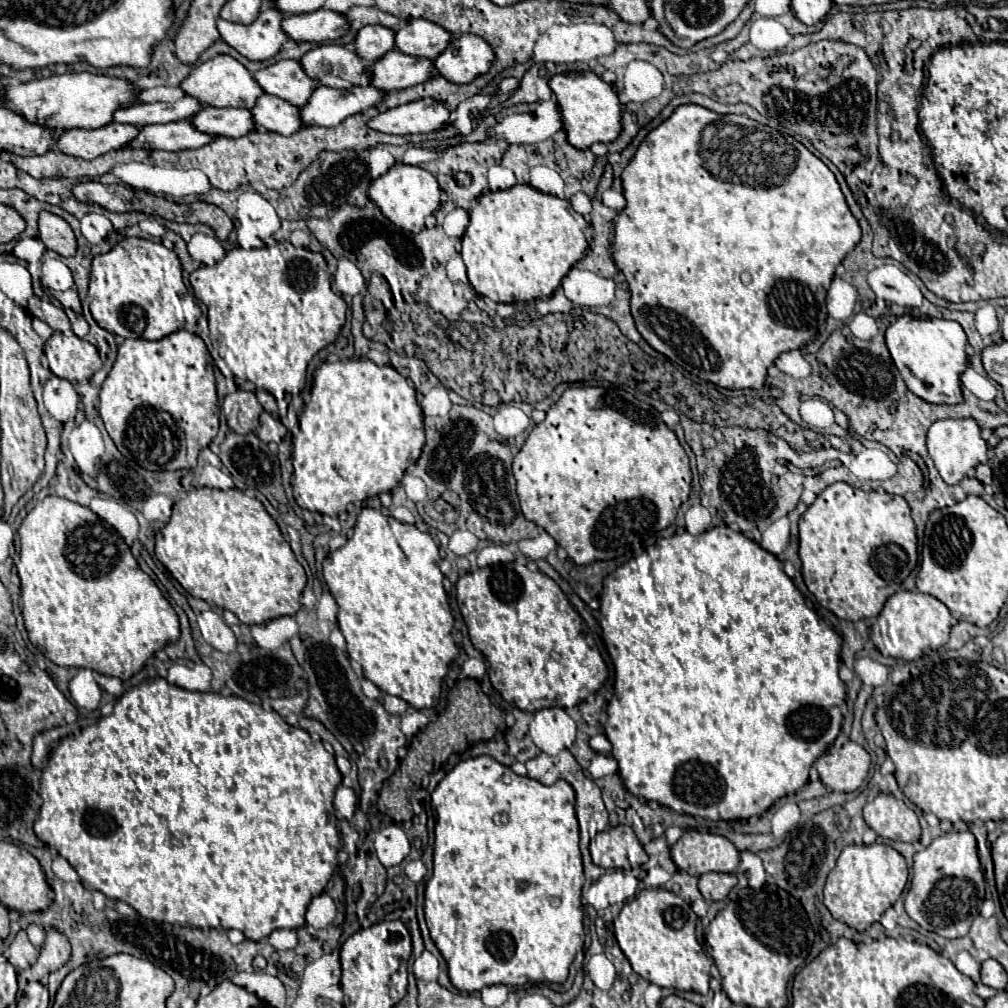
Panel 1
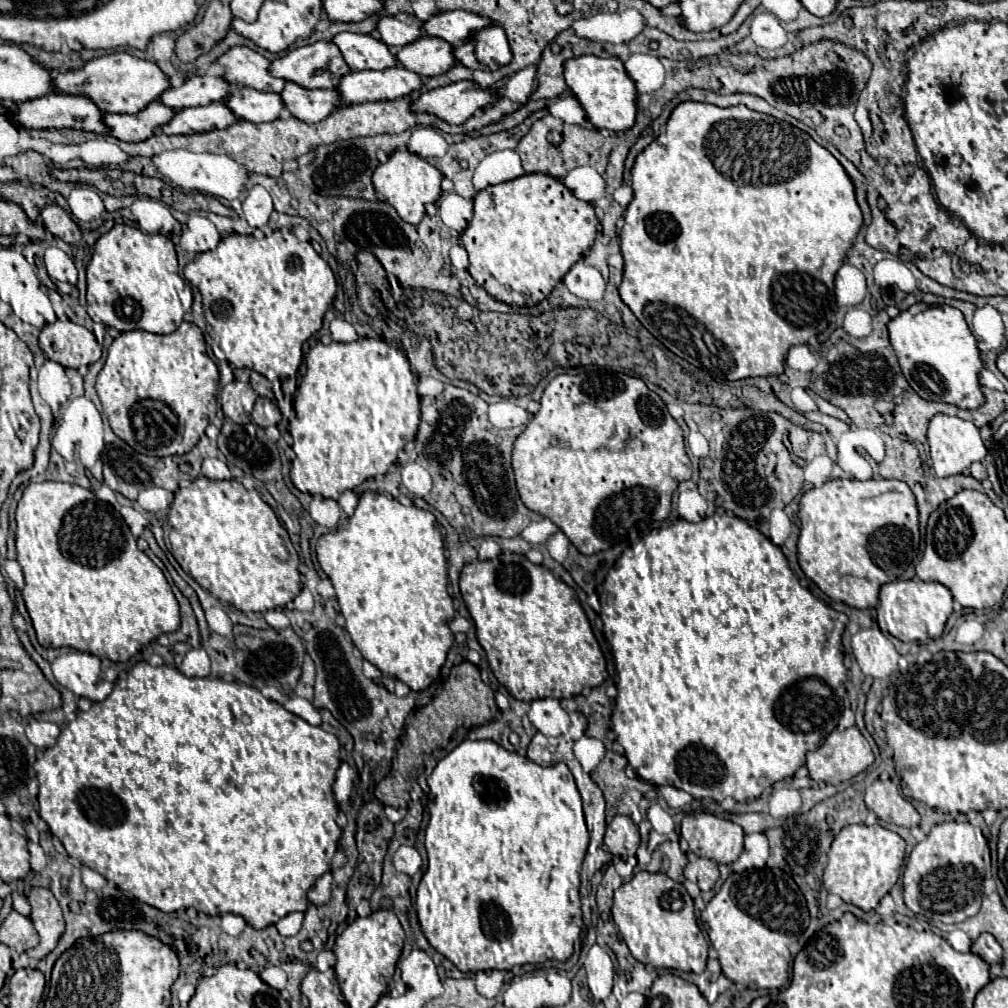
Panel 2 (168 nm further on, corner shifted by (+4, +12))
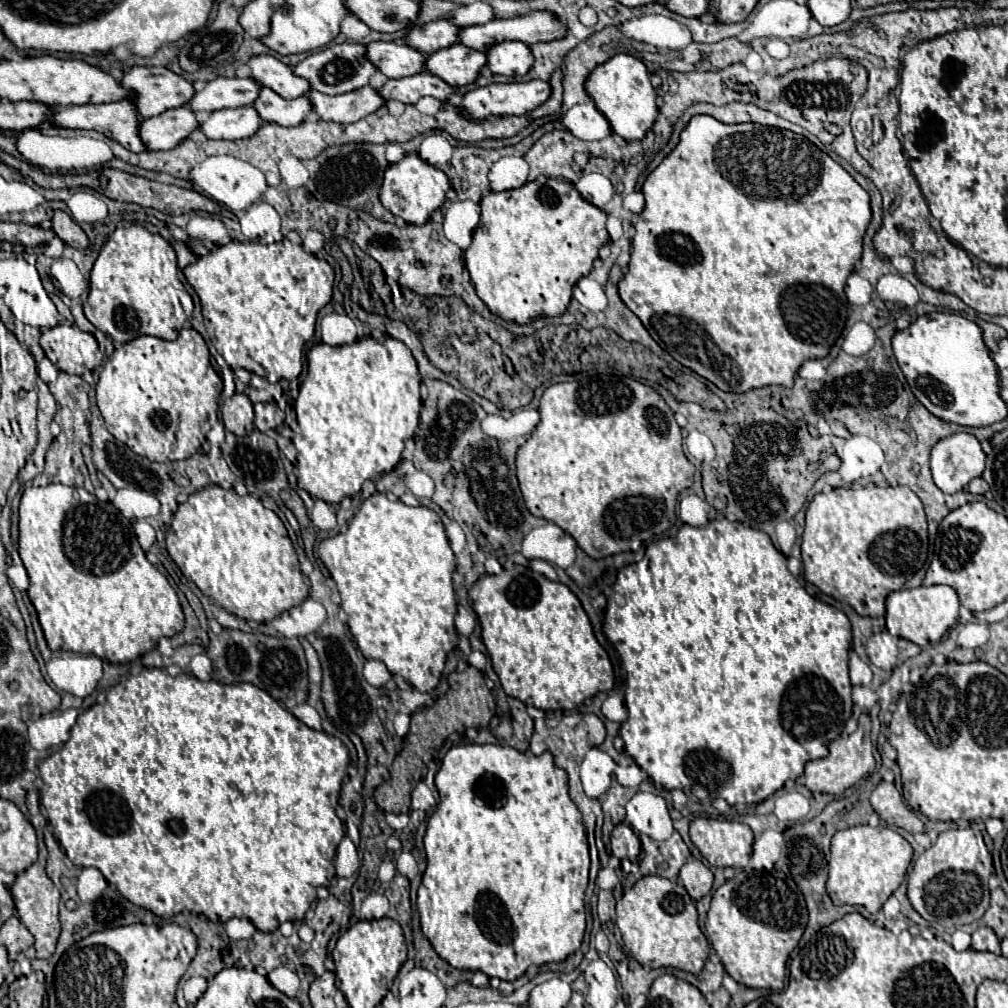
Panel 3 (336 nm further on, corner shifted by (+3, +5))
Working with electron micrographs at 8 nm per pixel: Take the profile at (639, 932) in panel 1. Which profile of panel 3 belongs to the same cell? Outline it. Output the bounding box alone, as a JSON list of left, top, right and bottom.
[617,877,709,975]

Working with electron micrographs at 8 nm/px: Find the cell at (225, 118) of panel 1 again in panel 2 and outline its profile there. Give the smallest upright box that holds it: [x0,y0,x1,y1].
[226,86,284,122]

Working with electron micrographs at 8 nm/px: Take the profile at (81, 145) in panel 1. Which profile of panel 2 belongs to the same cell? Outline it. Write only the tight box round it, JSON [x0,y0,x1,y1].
[104,100,174,142]

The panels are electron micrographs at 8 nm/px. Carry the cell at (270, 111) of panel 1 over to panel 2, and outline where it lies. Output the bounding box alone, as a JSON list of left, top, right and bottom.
[280,82,340,124]

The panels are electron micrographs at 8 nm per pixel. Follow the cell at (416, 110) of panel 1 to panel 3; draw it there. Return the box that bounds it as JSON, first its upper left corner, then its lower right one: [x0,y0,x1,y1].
[457,81,551,123]

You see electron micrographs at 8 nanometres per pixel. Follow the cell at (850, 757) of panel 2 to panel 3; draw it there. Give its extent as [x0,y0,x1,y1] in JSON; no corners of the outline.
[803,715,875,795]

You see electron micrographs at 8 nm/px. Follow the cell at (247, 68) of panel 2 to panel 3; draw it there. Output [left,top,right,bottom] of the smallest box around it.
[247,55,309,99]

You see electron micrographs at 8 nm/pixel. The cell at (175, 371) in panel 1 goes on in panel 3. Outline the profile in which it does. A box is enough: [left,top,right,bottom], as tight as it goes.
[97,327,223,463]

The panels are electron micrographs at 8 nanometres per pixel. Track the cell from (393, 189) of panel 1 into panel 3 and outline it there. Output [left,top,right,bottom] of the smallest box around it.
[379,153,451,225]

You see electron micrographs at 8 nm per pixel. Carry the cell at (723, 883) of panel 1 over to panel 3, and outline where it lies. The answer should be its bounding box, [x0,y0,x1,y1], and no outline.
[681,859,713,901]

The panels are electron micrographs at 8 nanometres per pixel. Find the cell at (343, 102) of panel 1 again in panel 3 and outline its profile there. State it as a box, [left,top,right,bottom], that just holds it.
[377,73,453,105]

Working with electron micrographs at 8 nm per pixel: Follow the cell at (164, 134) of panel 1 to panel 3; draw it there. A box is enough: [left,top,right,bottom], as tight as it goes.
[199,107,261,139]

